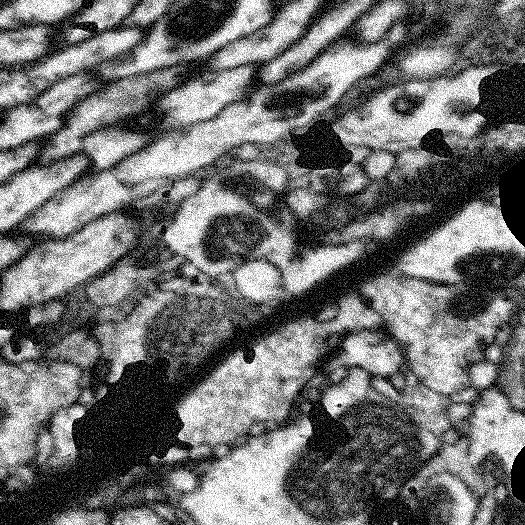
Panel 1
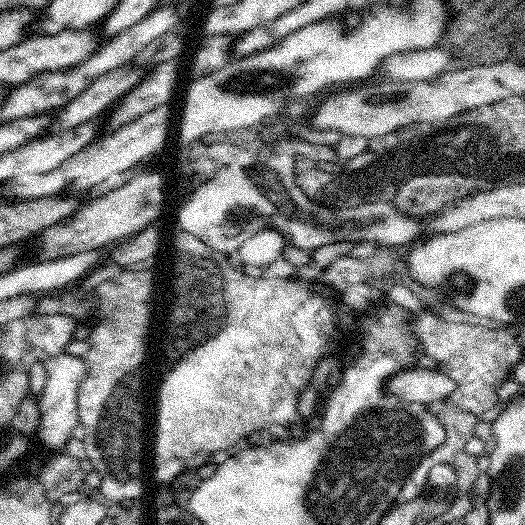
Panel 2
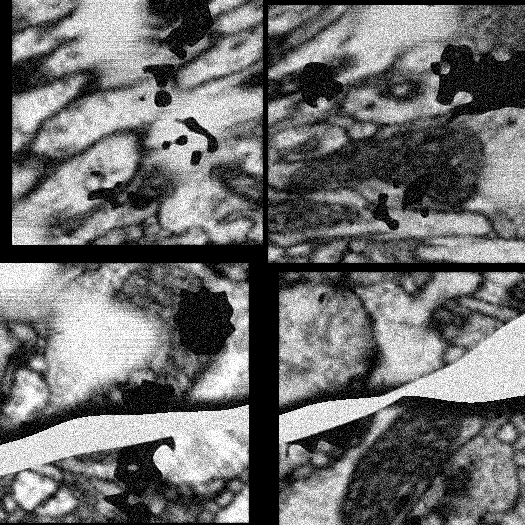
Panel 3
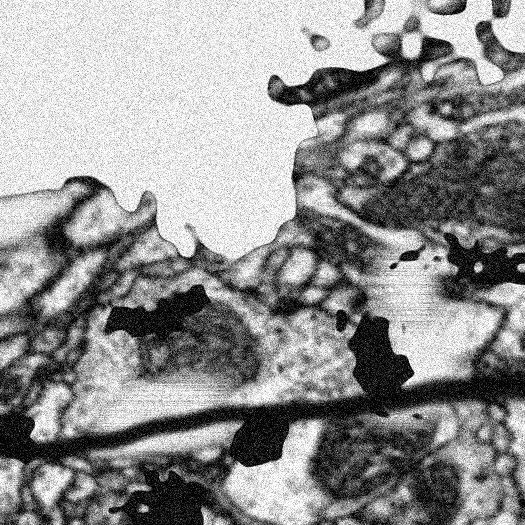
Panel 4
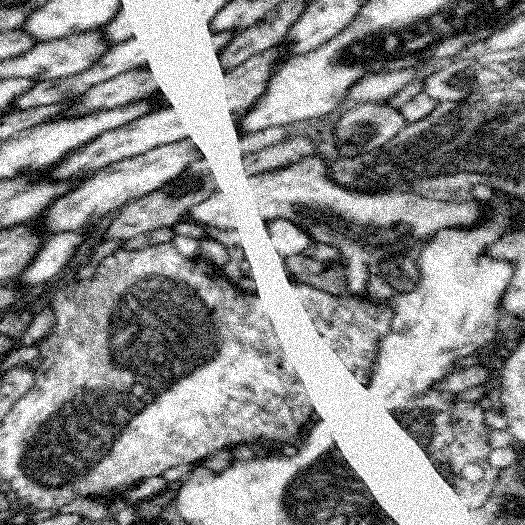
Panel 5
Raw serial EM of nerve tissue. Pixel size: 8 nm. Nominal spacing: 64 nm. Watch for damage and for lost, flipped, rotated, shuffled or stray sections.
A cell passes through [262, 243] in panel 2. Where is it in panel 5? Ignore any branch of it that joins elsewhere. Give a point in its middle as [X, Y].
[287, 240]

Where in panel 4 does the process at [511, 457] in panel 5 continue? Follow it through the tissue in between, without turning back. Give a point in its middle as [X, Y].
[503, 463]

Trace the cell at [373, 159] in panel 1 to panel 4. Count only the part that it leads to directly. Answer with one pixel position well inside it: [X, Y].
[420, 151]

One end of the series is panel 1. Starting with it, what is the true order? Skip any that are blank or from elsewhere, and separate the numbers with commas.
1, 2, 3, 4, 5

